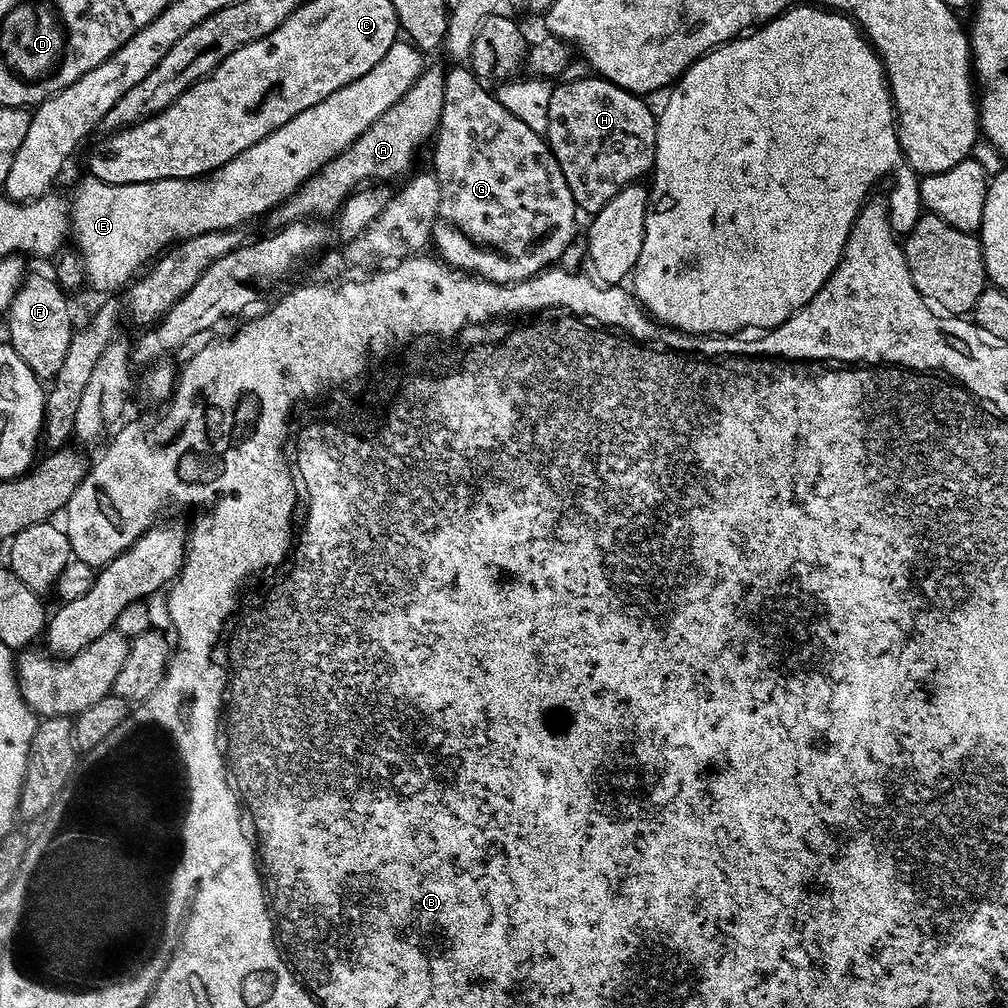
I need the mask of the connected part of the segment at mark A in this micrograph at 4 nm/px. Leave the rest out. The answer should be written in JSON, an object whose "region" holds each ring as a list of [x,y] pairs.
{"region":[[[425,67],[414,86],[410,86],[410,90],[406,90],[406,94],[402,94],[402,98],[398,98],[398,102],[394,102],[394,106],[382,114],[382,118],[375,120],[346,151],[326,162],[326,166],[318,169],[294,195],[275,209],[275,223],[283,226],[291,220],[335,217],[348,197],[369,182],[388,182],[384,180],[396,180],[404,175],[407,177],[413,171],[412,163],[420,147],[435,137],[436,129],[440,126],[444,109],[444,73],[443,67]]]}

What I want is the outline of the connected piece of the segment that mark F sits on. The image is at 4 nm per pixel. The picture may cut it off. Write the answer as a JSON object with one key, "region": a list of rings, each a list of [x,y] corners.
{"region":[[[28,274],[6,311],[7,343],[11,344],[18,358],[22,358],[22,362],[26,362],[26,366],[30,366],[30,370],[34,370],[34,374],[42,382],[51,381],[58,370],[62,370],[62,361],[66,359],[66,350],[74,331],[72,312],[68,309],[68,300],[64,296],[67,296],[65,289],[51,275]]]}

